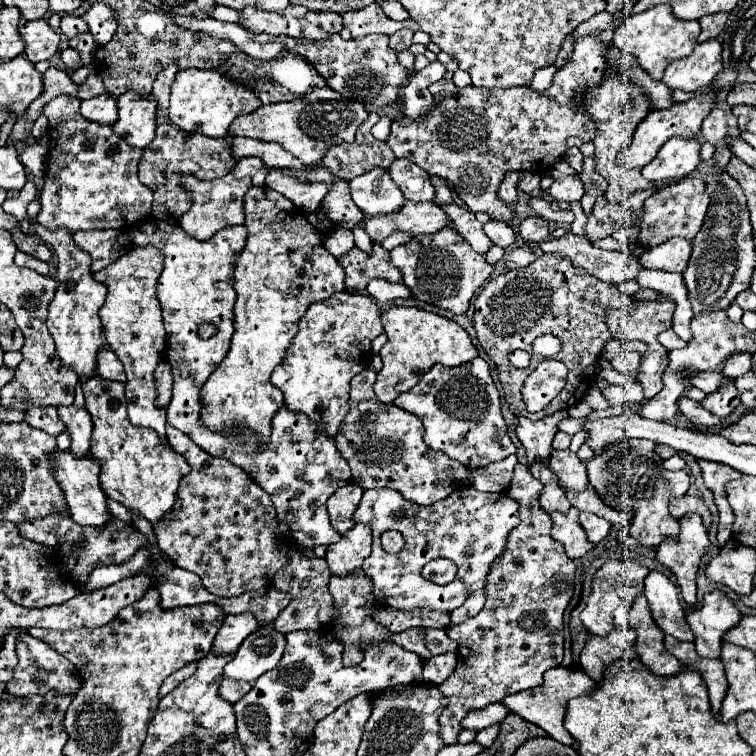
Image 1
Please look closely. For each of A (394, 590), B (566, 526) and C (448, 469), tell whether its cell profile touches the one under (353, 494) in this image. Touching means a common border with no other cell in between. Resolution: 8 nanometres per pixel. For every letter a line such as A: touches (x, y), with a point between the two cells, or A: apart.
A: touches (356, 507)
B: apart
C: touches (358, 485)

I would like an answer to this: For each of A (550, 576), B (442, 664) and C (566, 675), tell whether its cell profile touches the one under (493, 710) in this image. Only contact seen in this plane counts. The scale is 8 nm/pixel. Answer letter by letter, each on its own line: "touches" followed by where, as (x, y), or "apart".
A: touches (477, 709)
B: apart
C: touches (505, 706)

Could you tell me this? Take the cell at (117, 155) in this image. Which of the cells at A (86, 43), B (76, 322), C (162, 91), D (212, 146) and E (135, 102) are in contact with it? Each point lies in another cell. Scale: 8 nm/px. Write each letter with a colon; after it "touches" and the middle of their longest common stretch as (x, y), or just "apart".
A: apart
B: touches (53, 230)
C: apart
D: touches (144, 183)
E: touches (124, 140)

